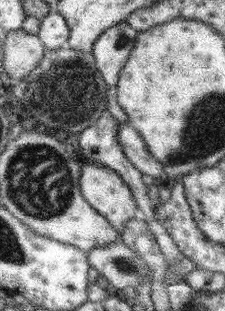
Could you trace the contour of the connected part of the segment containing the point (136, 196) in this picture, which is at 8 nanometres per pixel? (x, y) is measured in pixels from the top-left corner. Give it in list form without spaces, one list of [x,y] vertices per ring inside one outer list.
[[[105,110],[104,113],[96,119],[90,127],[85,127],[80,134],[78,141],[79,157],[85,163],[96,164],[107,167],[118,174],[118,177],[129,187],[131,196],[135,201],[135,207],[138,209],[138,215],[144,220],[144,223],[148,226],[148,230],[152,232],[154,242],[158,246],[160,253],[163,255],[165,263],[175,263],[179,257],[181,257],[181,251],[176,247],[176,244],[172,242],[172,239],[164,233],[162,225],[157,222],[155,216],[155,205],[148,198],[146,194],[147,188],[142,182],[142,174],[136,169],[122,153],[117,138],[118,121],[109,115]]]

